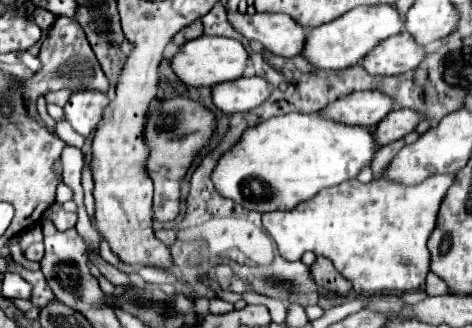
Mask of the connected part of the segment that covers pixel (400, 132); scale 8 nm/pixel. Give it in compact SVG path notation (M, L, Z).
M396 108L396 110L392 110L388 114L388 118L384 118L372 130L372 136L374 136L376 146L384 146L388 142L394 142L394 140L404 138L410 130L414 130L418 126L418 122L422 118L424 116L420 116L420 114L416 114L414 110L408 110L408 108Z

